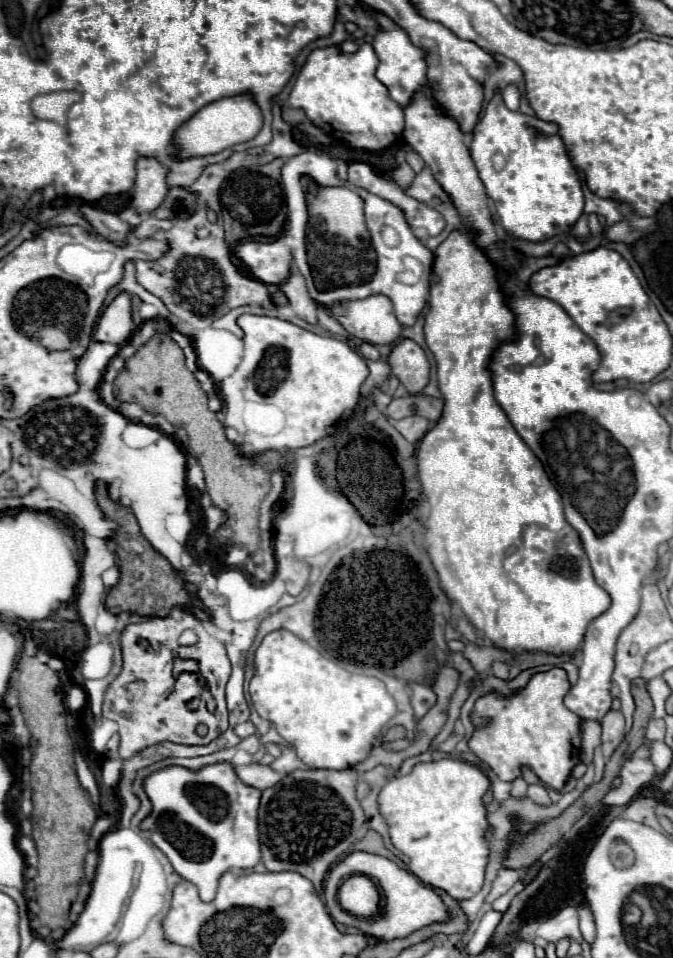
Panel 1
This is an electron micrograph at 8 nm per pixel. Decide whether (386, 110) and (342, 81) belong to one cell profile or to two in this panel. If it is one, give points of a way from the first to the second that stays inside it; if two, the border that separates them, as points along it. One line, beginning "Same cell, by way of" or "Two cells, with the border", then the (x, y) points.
Same cell, by way of (379, 113)

